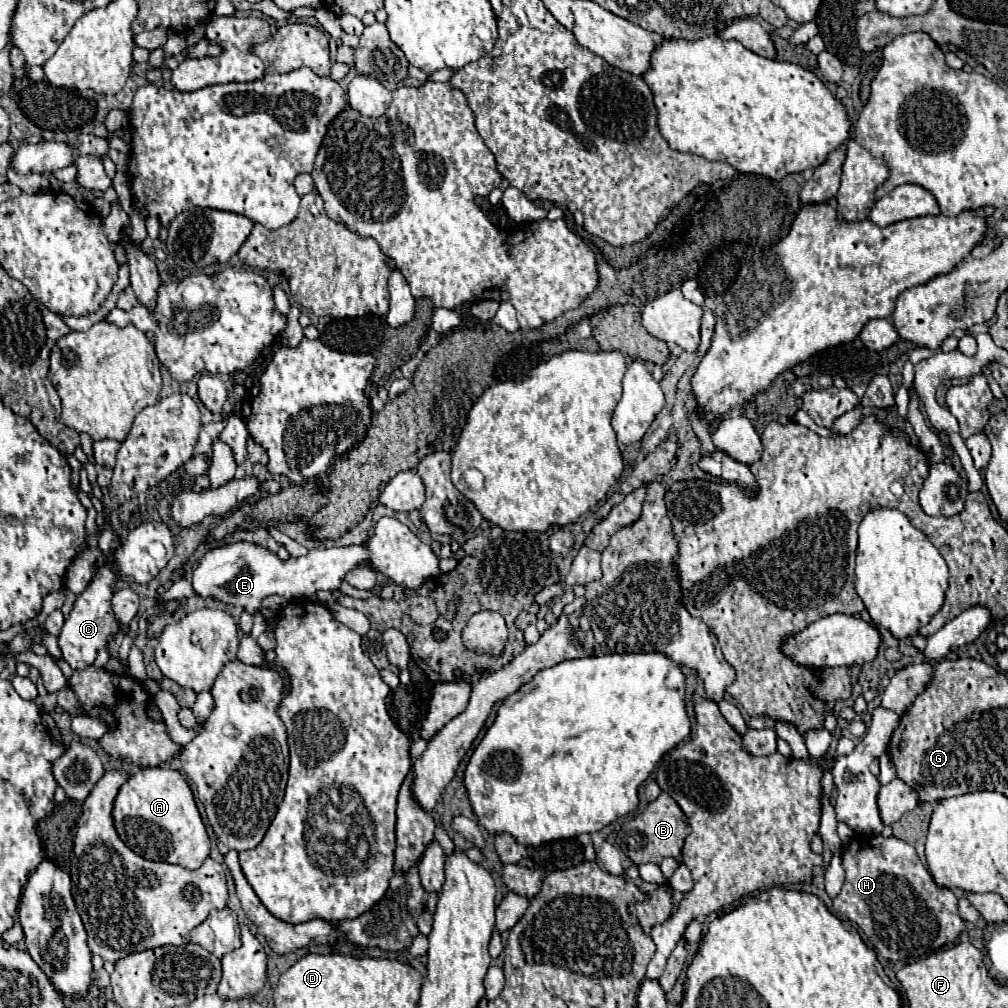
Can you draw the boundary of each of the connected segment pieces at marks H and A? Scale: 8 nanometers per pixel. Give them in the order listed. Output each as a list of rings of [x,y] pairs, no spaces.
[[[857,836],[843,850],[841,860],[845,868],[845,884],[839,896],[833,898],[833,908],[839,918],[855,922],[871,940],[875,952],[885,960],[897,964],[927,958],[941,946],[951,944],[963,930],[963,920],[957,914],[957,896],[953,890],[935,884],[933,876],[921,864],[917,850],[911,844],[895,836]]]
[[[141,768],[121,786],[113,808],[119,838],[139,856],[195,870],[209,856],[211,840],[197,810],[193,792],[181,772],[171,768]]]

